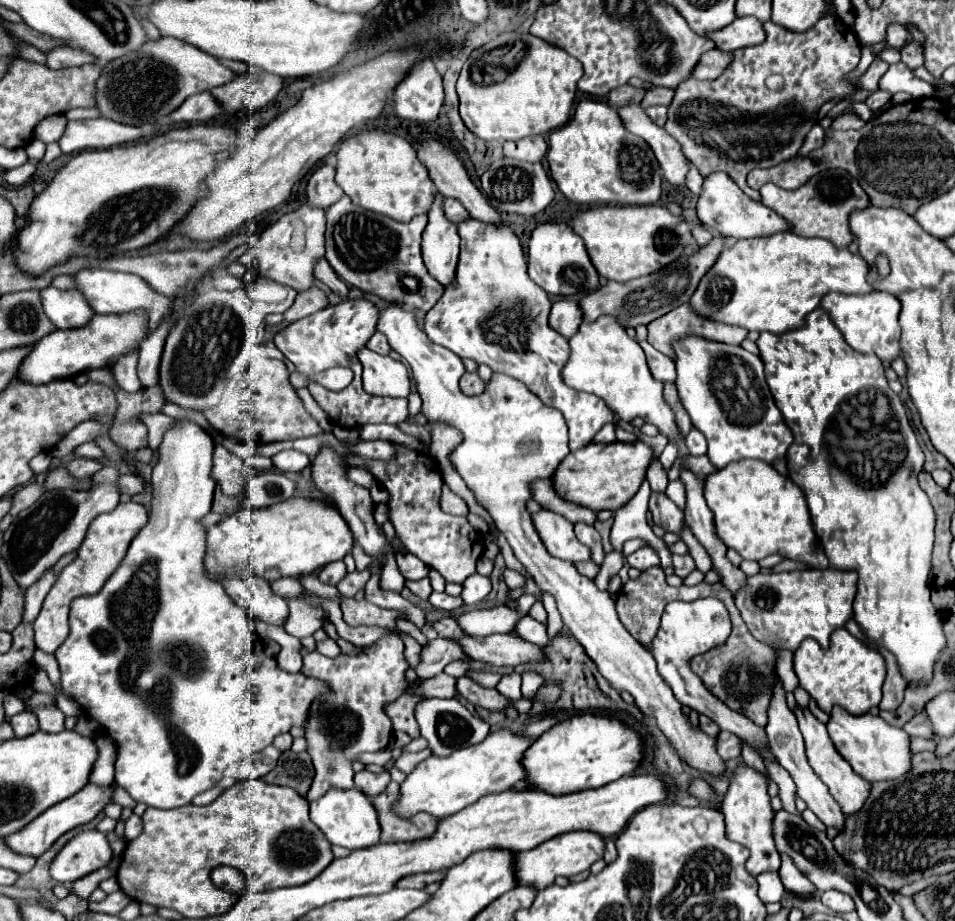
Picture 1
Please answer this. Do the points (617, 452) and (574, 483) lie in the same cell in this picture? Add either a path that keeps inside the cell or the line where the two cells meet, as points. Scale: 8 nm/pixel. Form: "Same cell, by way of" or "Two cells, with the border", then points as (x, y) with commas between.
Same cell, by way of (612, 475)

